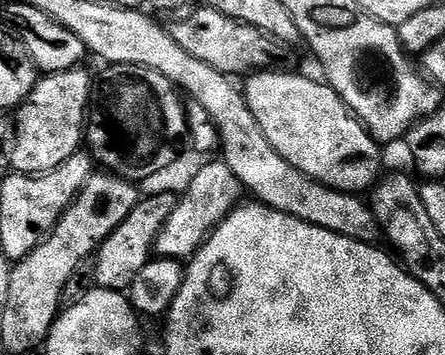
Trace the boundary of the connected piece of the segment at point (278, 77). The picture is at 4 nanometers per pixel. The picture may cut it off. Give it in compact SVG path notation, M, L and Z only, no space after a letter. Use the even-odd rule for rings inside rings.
M272 69L252 74L246 80L247 104L253 117L257 117L265 137L269 137L269 145L273 145L273 149L277 149L277 153L281 153L281 157L285 157L289 165L326 187L352 193L370 192L379 182L384 170L383 159L379 156L380 144L376 143L366 127L352 115L338 93L327 86L326 82L318 78L306 79L303 75L290 75L291 73L287 69Z

